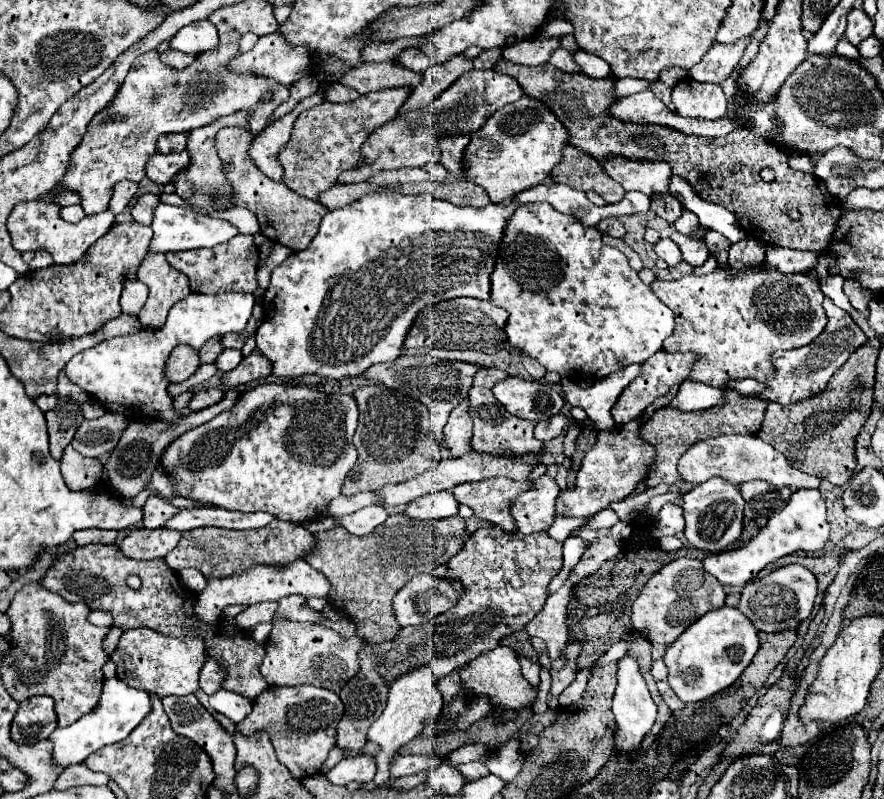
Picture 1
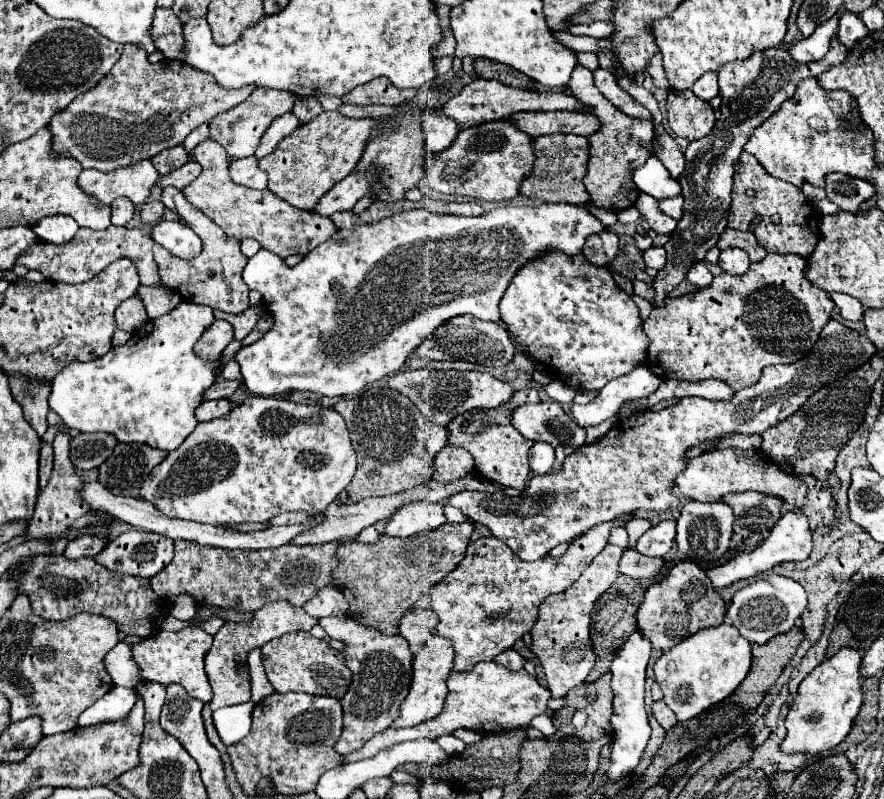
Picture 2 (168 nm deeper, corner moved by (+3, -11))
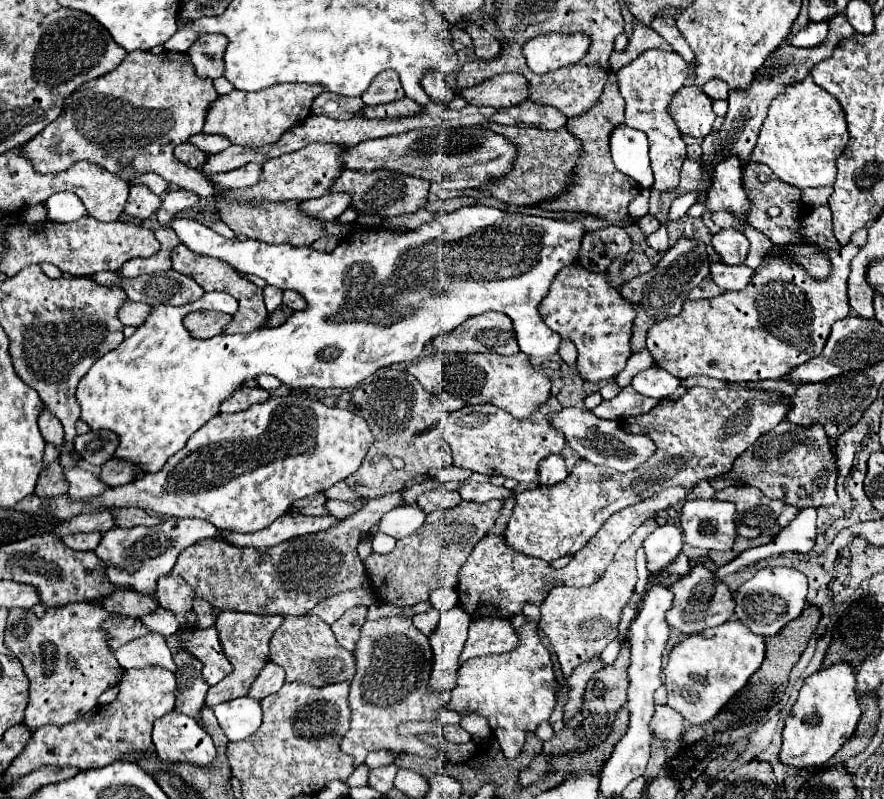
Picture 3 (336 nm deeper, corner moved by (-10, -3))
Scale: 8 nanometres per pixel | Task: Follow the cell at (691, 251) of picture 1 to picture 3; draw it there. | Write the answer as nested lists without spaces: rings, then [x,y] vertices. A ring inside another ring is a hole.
[[[720,261],[710,263],[710,277],[722,291],[742,291],[748,287],[752,277],[756,275],[756,269],[750,269],[748,265],[724,265]]]

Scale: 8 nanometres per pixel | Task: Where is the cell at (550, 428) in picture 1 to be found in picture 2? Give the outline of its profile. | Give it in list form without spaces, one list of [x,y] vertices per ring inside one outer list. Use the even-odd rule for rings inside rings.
[[[539,441],[529,449],[529,467],[531,467],[533,475],[549,473],[553,461],[555,461],[555,449],[549,443]]]

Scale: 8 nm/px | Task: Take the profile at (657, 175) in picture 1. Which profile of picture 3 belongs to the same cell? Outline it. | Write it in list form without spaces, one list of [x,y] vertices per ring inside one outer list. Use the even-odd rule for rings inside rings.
[[[610,73],[608,87],[604,87],[604,95],[602,95],[600,103],[594,107],[594,111],[588,111],[588,115],[580,115],[576,119],[568,119],[568,123],[566,123],[568,133],[572,133],[582,143],[580,159],[572,169],[568,189],[552,199],[544,199],[544,201],[536,203],[536,207],[542,207],[546,211],[558,211],[558,213],[594,215],[594,217],[606,219],[606,221],[628,219],[626,207],[636,197],[636,191],[640,189],[640,185],[636,181],[628,179],[626,175],[622,175],[620,171],[616,171],[616,167],[612,167],[612,159],[610,159],[610,151],[608,151],[608,135],[610,135],[612,127],[616,127],[616,123],[622,123],[622,121],[624,121],[624,99],[616,87],[616,75]]]

